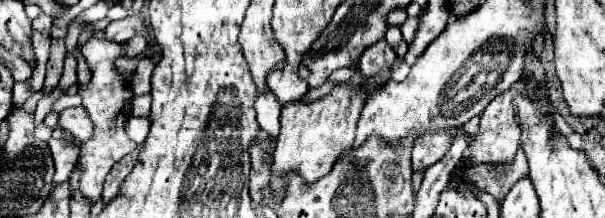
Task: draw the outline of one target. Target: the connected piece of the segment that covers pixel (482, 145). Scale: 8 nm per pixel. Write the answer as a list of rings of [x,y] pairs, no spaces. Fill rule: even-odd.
[[[508,89],[506,93],[500,93],[498,97],[494,97],[490,101],[490,105],[484,109],[484,113],[480,115],[480,129],[478,133],[472,137],[468,151],[466,151],[466,159],[472,163],[492,163],[492,165],[510,165],[514,161],[514,153],[520,147],[520,125],[514,113],[514,105],[512,99],[516,97],[516,91]]]

